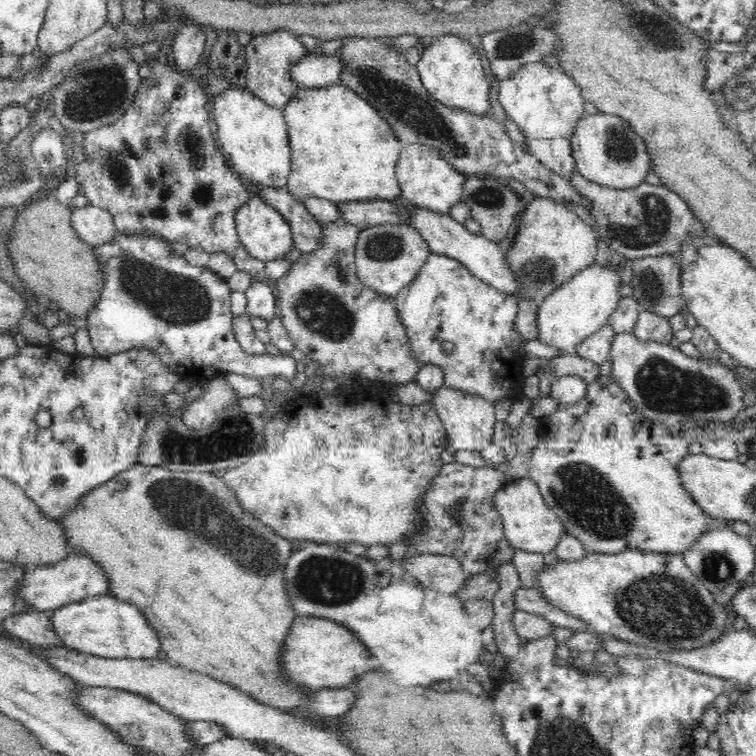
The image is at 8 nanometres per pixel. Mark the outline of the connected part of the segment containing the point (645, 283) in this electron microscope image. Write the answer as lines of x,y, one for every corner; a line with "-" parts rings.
664,254
634,259
634,280
632,280
632,297
638,299
639,306
648,312
671,317
678,314
686,301
682,297
682,264
679,256

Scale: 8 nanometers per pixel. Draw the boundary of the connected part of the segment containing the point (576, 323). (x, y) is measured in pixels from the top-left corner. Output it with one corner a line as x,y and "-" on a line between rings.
617,260
606,266
592,264
577,272
546,298
542,298
538,308
538,340
554,346
563,353
571,352
587,336
608,324
610,316
618,310
618,304
622,300
620,288
623,282
617,264

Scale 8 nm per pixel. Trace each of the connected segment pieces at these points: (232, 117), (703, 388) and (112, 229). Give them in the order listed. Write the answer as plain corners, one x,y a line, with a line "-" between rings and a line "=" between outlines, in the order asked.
228,88
224,94
218,96
214,100
213,108
211,115
213,120
218,126
217,137
220,140
220,145
224,153
228,153
230,166
239,173
248,183
260,186
263,188
282,188
288,184
288,178
290,172
292,171
292,147
290,147
290,137
288,136
288,127
284,117
284,114
281,110
266,104
264,100
260,100
257,96
254,96
250,91
242,90
241,88
=
616,334
612,342
613,379
634,400
639,411
652,420
664,424
664,430
682,438
682,426
708,426
714,422
732,422
745,410
746,386
737,368
728,368
719,361
694,358
682,350
656,341
643,341
633,334
=
92,204
72,209
72,225
82,240
95,247
112,244
119,234
114,215

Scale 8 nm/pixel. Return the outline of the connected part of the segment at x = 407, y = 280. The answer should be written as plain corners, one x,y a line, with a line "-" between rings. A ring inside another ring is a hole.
382,224
361,230
356,244
356,267
361,283
377,293
391,297
412,284
431,253
429,244
418,229
408,226

